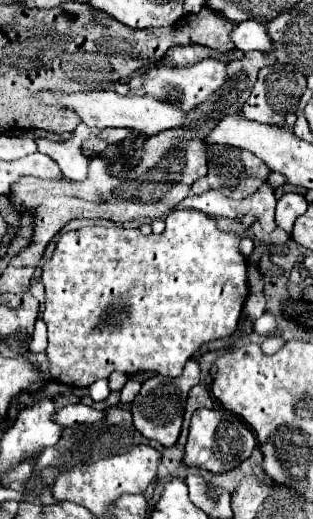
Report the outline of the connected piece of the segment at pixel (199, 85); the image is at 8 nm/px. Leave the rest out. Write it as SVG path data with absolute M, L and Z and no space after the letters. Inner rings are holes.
M203 59L191 67L167 67L167 65L151 67L145 73L145 81L141 89L145 95L151 95L155 99L171 99L181 103L183 109L193 109L195 105L205 101L209 95L213 95L217 89L221 89L225 81L227 81L225 63L217 59Z

